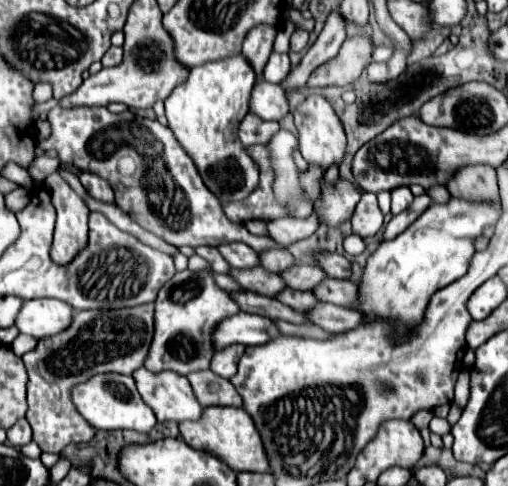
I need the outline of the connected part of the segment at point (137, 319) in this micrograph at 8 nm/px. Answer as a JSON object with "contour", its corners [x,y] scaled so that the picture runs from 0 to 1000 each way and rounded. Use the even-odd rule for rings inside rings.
{"contour":[[[301,623],[254,636],[148,640],[140,669],[124,685],[77,702],[65,722],[45,730],[57,772],[53,866],[65,883],[65,907],[81,920],[81,928],[120,932],[136,912],[175,912],[187,899],[187,883],[171,874],[148,842],[140,800],[195,767],[262,772],[266,759],[281,755],[297,698]]]}

